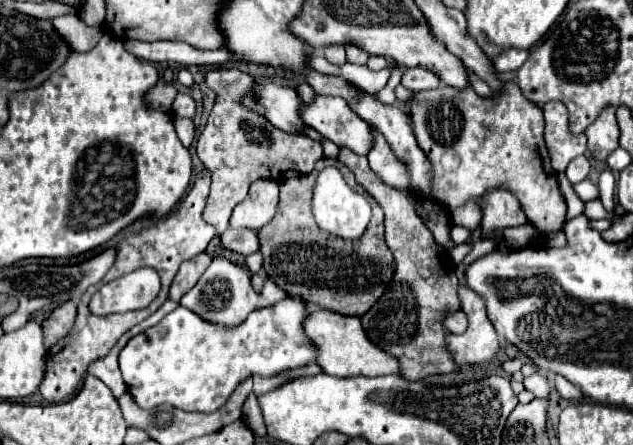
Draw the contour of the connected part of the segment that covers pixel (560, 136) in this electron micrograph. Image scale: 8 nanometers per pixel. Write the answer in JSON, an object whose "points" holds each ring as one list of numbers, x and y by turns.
{"points":[[549,102,543,106,545,114,545,144,551,156,551,166,555,172,563,174,567,164,575,158,585,154,587,150,587,136,571,134,569,130,569,114,563,102]]}

